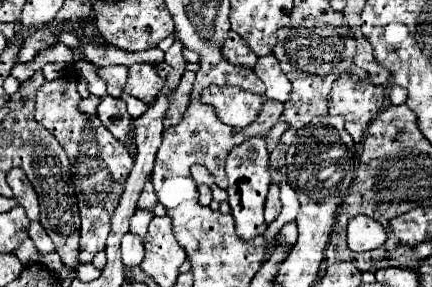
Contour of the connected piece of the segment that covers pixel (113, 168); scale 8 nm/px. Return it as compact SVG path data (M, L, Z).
M73 72L63 74L53 82L45 82L37 90L37 110L35 120L43 124L47 130L57 136L69 160L73 162L73 184L79 198L79 214L81 214L81 240L79 240L79 262L87 264L93 256L105 250L107 234L109 234L109 218L117 208L117 202L123 194L125 180L133 166L133 158L127 148L97 120L95 116L81 114L77 104L81 100L77 92L77 82Z

